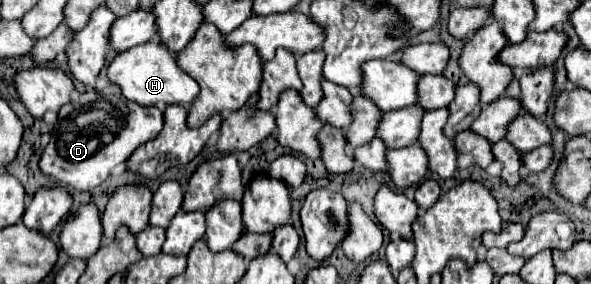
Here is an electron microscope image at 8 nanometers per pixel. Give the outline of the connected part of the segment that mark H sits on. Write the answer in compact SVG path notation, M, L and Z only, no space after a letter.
M152 40L140 46L134 46L126 52L120 52L106 70L106 76L112 84L120 86L122 96L130 102L138 102L140 106L168 106L182 104L188 106L200 92L198 82L182 72L174 60L174 54L166 50L160 42Z

